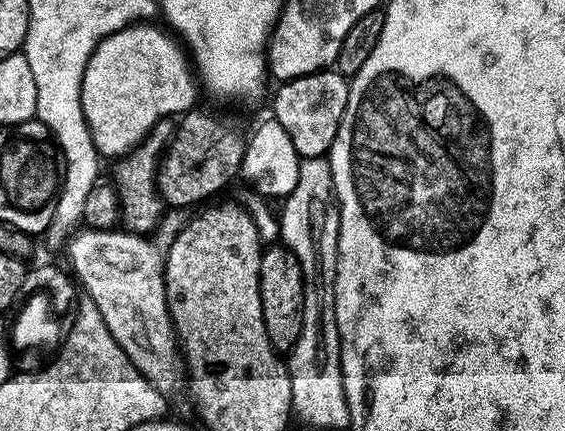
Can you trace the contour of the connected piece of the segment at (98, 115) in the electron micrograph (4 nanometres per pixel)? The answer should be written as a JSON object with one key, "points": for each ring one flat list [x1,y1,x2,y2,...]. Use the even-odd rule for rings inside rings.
{"points":[[149,23,136,24,134,27,129,27,123,31,119,31,115,35,111,35,105,42,99,44,97,53,93,55,93,59,89,63,89,68,86,70,85,81,82,85,82,109,85,113,87,124,90,127,90,133,94,139,95,148,99,151,100,156,106,160,109,158,111,159,110,161,117,161,131,154,140,143,143,143,144,140,147,139,153,128,155,128,161,120,181,117,187,112,194,110,194,107,198,104,196,101,199,85,186,50,172,34,169,34,166,30,163,30,163,32,151,26,155,25]]}

